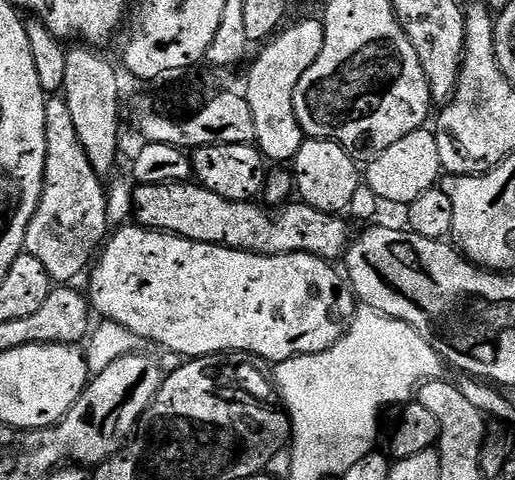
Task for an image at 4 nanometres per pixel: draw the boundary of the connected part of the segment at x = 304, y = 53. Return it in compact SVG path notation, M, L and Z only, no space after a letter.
M320 19L291 24L278 31L264 45L266 48L249 68L249 77L243 87L245 101L251 106L251 114L255 118L256 147L260 148L261 155L269 162L291 162L307 138L299 126L299 118L295 118L295 86L299 86L299 78L311 70L315 58L319 58L325 41L325 25Z

